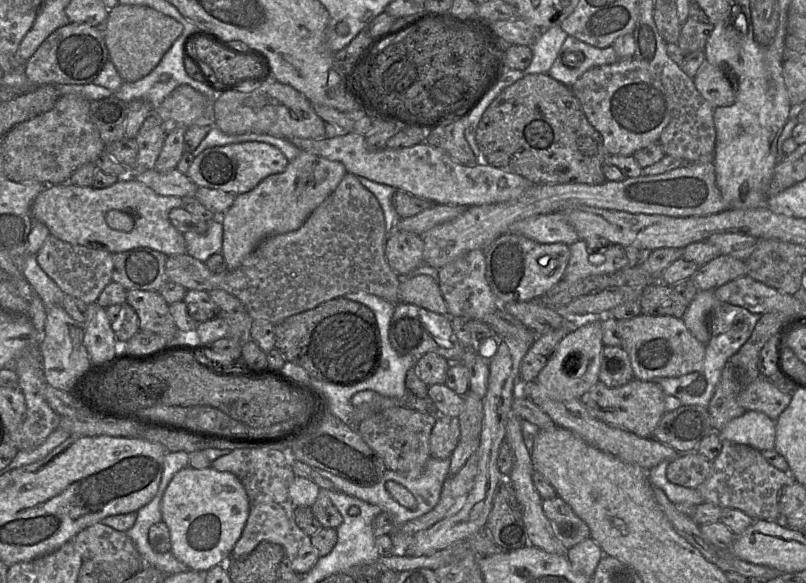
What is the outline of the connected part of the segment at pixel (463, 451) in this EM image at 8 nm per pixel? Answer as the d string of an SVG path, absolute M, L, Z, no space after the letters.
M480 437L473 440L458 441L450 457L449 472L444 481L438 504L425 515L395 529L397 532L416 534L433 526L460 505L472 489L477 475L479 446Z

